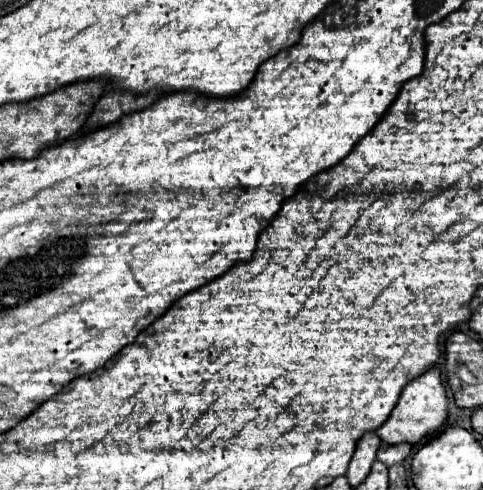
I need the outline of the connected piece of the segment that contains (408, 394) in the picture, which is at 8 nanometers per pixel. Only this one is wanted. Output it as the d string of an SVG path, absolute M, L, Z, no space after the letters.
M430 368L428 372L418 376L418 380L404 386L396 408L392 410L390 418L376 430L376 434L386 444L404 444L404 442L418 444L422 440L432 438L434 434L440 434L444 430L444 426L446 426L446 420L448 420L446 390L442 386L438 368Z

